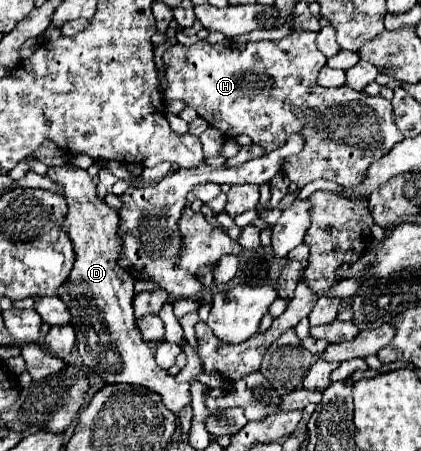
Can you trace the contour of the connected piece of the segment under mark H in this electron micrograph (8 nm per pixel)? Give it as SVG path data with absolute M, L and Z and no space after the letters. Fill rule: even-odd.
M300 32L300 34L290 34L282 40L258 40L258 42L232 42L232 40L224 40L220 44L210 44L206 40L200 40L192 46L182 46L182 44L174 44L164 52L164 64L166 64L166 80L168 80L168 98L170 100L184 100L188 106L192 106L200 118L204 118L210 126L214 126L214 118L216 118L216 126L224 132L224 136L234 138L240 134L246 134L252 138L254 144L258 144L264 152L272 152L280 146L284 146L284 140L288 140L288 134L304 134L304 150L292 158L286 158L282 164L284 174L288 174L290 182L294 182L298 188L306 186L312 180L324 178L324 180L332 180L344 188L354 188L364 180L364 174L368 170L368 166L372 162L376 162L378 158L382 158L384 154L388 154L388 150L396 144L402 142L404 136L400 134L394 118L392 118L392 104L390 100L382 98L382 96L368 96L366 92L358 92L352 90L350 86L340 86L340 88L324 88L318 84L318 70L320 66L326 64L326 58L320 54L320 50L316 48L316 34L314 32Z

